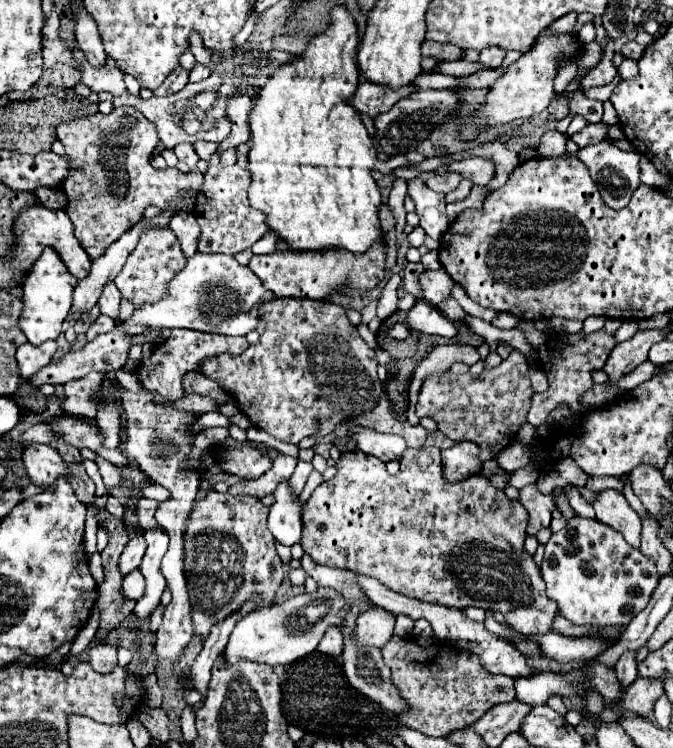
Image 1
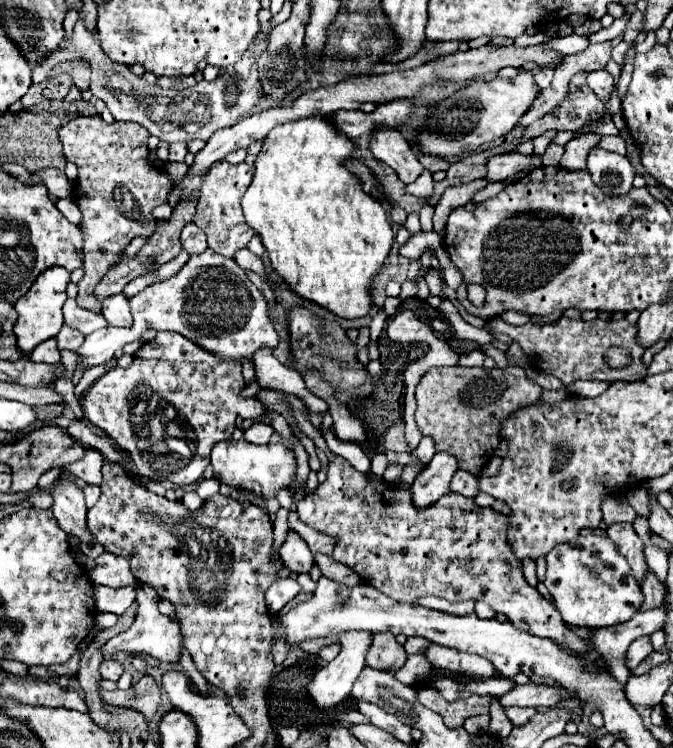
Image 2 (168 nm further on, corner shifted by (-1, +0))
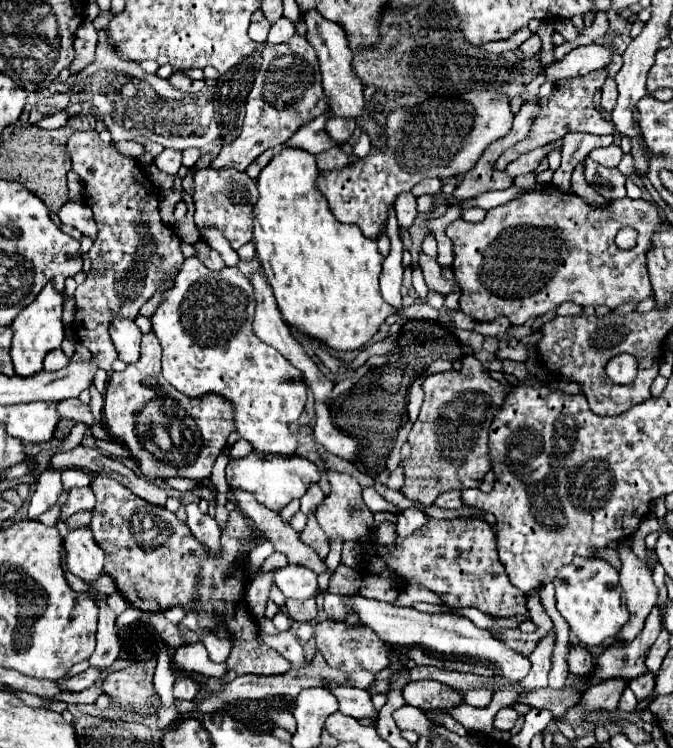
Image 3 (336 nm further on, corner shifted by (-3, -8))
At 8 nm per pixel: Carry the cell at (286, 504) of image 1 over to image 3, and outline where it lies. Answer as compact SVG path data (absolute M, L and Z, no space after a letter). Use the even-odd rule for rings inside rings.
M287 564L275 574L275 586L287 596L295 600L305 600L317 590L317 574L309 572L305 566Z

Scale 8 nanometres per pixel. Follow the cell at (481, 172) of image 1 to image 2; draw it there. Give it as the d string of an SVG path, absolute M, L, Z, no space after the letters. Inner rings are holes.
M509 152L509 154L501 154L489 160L487 164L487 178L491 182L499 182L505 180L517 172L531 172L535 168L541 168L543 162L541 158L529 154L519 154L519 152Z

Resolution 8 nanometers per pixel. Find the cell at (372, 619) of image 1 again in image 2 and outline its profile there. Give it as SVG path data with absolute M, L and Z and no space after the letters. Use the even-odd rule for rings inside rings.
M341 632L337 636L331 636L331 640L339 640L341 642L341 652L339 656L329 662L327 666L323 666L315 676L313 680L309 682L307 686L307 696L309 696L309 702L317 708L331 708L331 706L337 706L341 700L345 700L349 694L351 694L351 688L353 688L353 682L357 680L359 672L365 668L365 656L371 648L371 640L373 640L373 634L371 632Z

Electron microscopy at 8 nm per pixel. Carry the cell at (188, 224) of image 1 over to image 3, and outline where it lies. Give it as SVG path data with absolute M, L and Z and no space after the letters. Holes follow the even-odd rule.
M195 242L195 250L197 250L197 258L207 266L207 268L211 268L211 270L221 270L225 264L223 264L223 260L221 260L221 256L211 248L211 246L207 246L205 242Z

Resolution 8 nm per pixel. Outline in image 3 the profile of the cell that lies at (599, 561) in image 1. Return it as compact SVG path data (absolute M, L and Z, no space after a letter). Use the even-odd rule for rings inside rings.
M573 558L571 564L557 572L555 598L557 610L567 620L571 632L587 646L601 646L617 638L621 628L629 620L629 610L623 598L623 588L619 582L619 572L603 558Z

